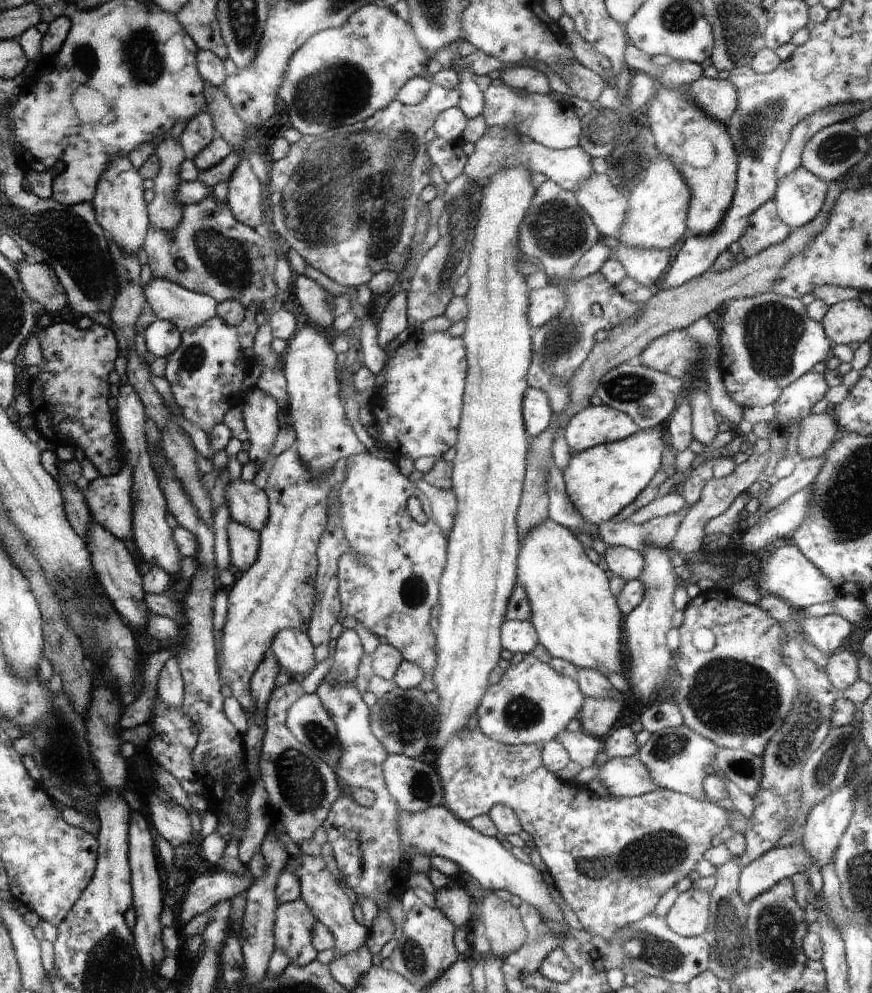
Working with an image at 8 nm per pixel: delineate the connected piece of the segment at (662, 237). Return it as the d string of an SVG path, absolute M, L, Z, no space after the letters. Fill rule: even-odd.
M658 151L645 178L628 197L628 218L618 239L622 244L650 248L650 250L677 249L687 230L687 214L690 204L690 188L680 177L670 158Z

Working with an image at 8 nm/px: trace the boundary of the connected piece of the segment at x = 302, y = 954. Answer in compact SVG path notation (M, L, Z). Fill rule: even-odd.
M300 896L294 902L278 904L274 914L275 946L284 950L300 968L313 963L317 950L313 945L313 930L319 921L304 898Z

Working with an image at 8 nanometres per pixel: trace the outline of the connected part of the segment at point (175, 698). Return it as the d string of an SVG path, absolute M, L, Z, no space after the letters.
M176 656L170 658L160 670L156 699L166 706L180 708L185 700L184 678Z

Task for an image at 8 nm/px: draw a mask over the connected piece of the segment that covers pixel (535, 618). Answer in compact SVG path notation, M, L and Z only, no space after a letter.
M550 518L536 524L521 537L518 554L517 584L526 592L530 604L530 622L534 626L539 644L551 657L562 658L577 668L598 670L609 677L610 674L624 675L625 656L622 654L622 613L617 601L609 590L609 573L604 572L586 556L583 544L577 534Z

